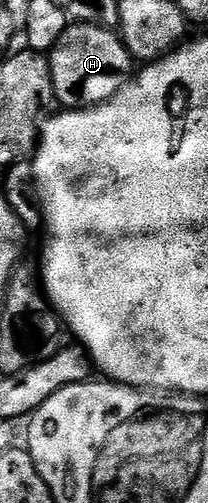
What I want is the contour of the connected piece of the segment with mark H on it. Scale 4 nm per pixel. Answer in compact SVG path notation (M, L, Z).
M69 23L66 34L58 38L58 42L50 53L52 65L52 95L55 103L64 110L78 108L95 108L98 104L104 104L111 96L117 96L126 83L126 78L134 72L134 61L128 53L128 48L123 40L113 29L103 28L97 24Z

